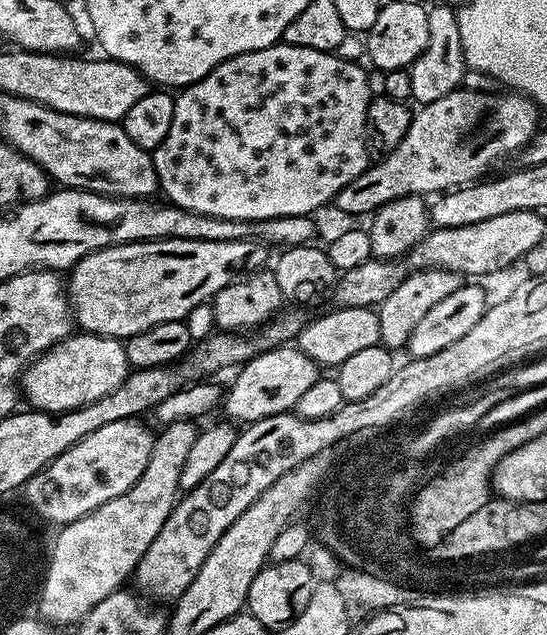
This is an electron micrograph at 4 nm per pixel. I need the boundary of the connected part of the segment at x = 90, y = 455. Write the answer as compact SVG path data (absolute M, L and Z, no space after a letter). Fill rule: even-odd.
M135 419L113 421L111 427L97 429L95 435L77 441L66 455L59 455L48 467L37 472L24 483L21 495L43 519L56 525L64 525L85 517L90 511L112 501L120 492L127 491L144 473L149 461L153 435ZM109 438L119 438L116 443L107 443Z

